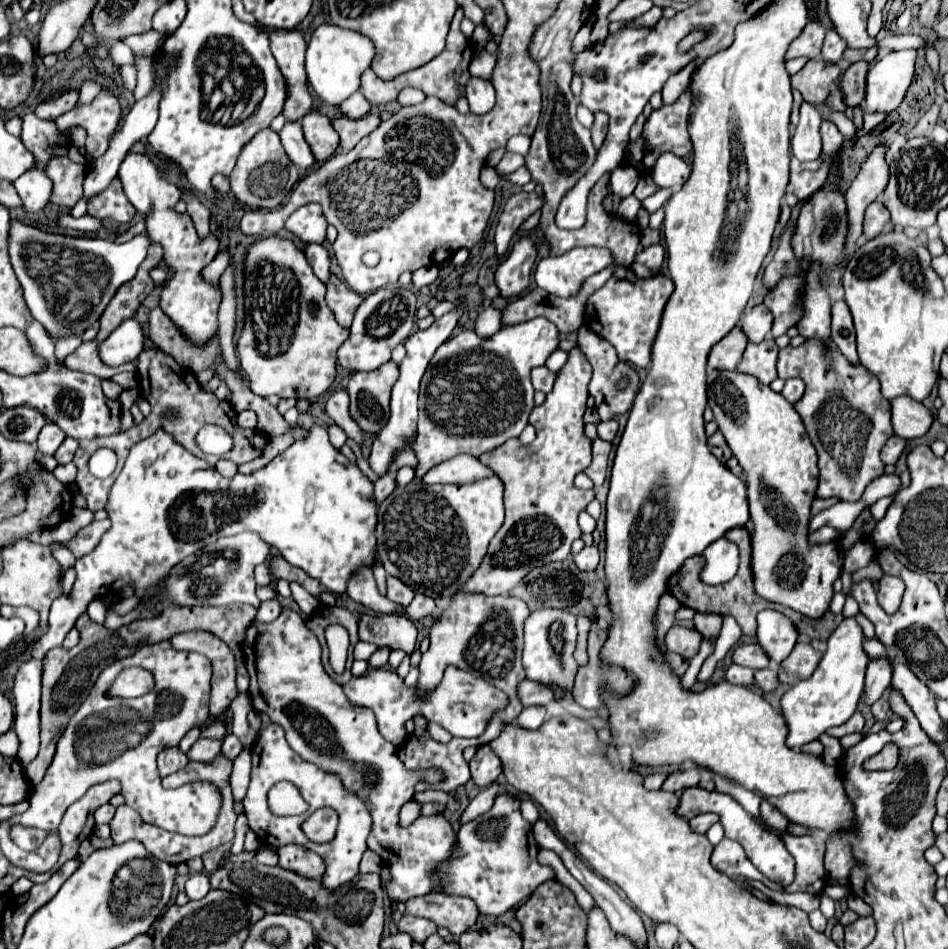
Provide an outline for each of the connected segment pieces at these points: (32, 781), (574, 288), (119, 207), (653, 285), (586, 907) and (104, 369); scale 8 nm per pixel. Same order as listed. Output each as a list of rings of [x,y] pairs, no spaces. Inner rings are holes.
[[[227,605],[227,607],[165,607],[161,615],[151,617],[151,619],[139,619],[133,621],[125,627],[119,627],[117,631],[107,629],[105,625],[99,625],[95,621],[89,619],[87,613],[83,613],[77,619],[77,629],[81,633],[81,641],[79,645],[75,645],[73,649],[65,649],[65,647],[55,647],[51,649],[45,659],[43,659],[43,697],[41,697],[41,749],[39,755],[25,767],[25,779],[31,787],[35,787],[47,767],[53,761],[55,755],[55,745],[61,737],[61,733],[65,731],[71,715],[75,715],[75,711],[83,705],[83,699],[87,697],[87,691],[91,691],[89,687],[95,685],[95,679],[101,675],[103,667],[109,667],[115,659],[125,659],[127,655],[133,655],[135,651],[131,649],[139,649],[143,645],[149,643],[161,643],[165,639],[171,639],[175,633],[185,633],[185,631],[209,631],[213,635],[217,635],[221,641],[225,641],[237,659],[241,659],[241,641],[243,641],[243,633],[245,629],[253,623],[257,615],[257,607],[251,605]]]
[[[595,247],[571,249],[561,257],[547,257],[537,263],[535,283],[547,293],[571,297],[579,291],[581,281],[593,275],[595,267],[611,265],[611,253]]]
[[[113,179],[113,183],[89,203],[89,215],[95,215],[99,219],[113,219],[117,223],[127,223],[135,215],[135,207],[127,201],[119,179]]]
[[[619,267],[613,277],[595,291],[585,305],[585,323],[599,337],[607,339],[619,353],[619,359],[635,365],[649,367],[651,363],[651,343],[659,331],[659,319],[663,317],[663,307],[673,293],[673,283],[665,275],[653,279],[639,279],[631,269]]]
[[[583,889],[583,891],[573,891],[575,893],[575,897],[577,897],[577,903],[579,903],[579,907],[585,911],[585,913],[589,913],[593,907],[595,907],[595,901],[593,901],[593,897]]]
[[[83,341],[67,359],[65,359],[65,365],[71,369],[71,371],[81,371],[81,373],[91,373],[99,379],[111,379],[115,373],[121,373],[121,371],[136,371],[136,367],[133,362],[121,365],[121,367],[111,367],[111,365],[105,365],[101,359],[99,359],[99,351],[97,351],[97,343],[95,341]]]

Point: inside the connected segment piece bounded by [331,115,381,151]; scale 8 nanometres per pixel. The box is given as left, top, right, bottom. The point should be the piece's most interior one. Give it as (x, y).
(350, 130)

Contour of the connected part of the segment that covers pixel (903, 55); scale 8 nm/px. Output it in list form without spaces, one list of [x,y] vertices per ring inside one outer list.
[[[915,49],[893,51],[869,69],[863,113],[891,113],[899,107],[913,79],[915,55]]]

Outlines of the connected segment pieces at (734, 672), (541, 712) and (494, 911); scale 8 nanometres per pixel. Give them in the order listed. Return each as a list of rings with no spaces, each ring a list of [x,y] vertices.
[[[731,663],[731,667],[727,669],[727,681],[733,685],[743,685],[743,687],[753,687],[755,679],[753,679],[753,669],[745,669],[737,663]]]
[[[541,705],[525,707],[515,721],[517,721],[517,725],[521,725],[525,729],[537,729],[545,721],[545,707],[541,707]]]
[[[499,793],[493,807],[457,831],[455,847],[443,865],[431,873],[433,891],[443,895],[471,897],[481,915],[503,915],[529,897],[541,883],[555,879],[547,865],[537,863],[537,845],[531,841],[531,823],[523,821],[519,799]]]

